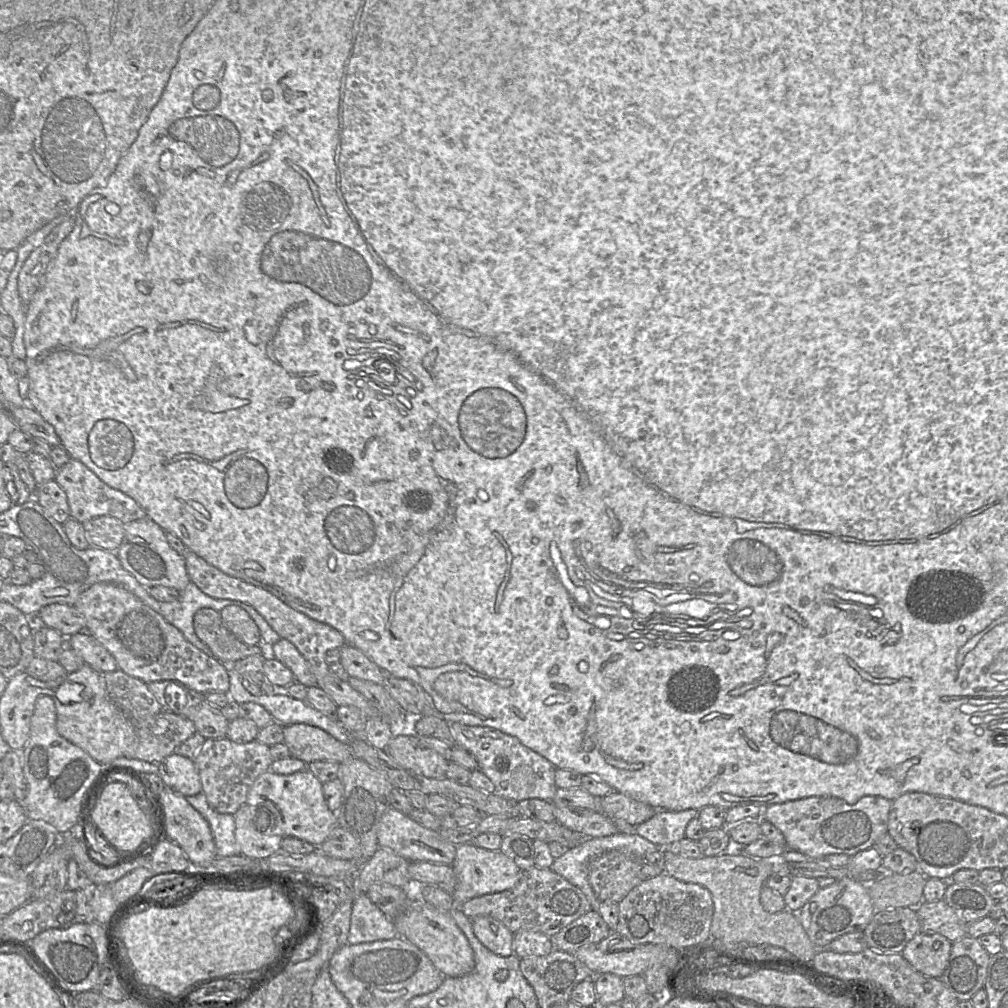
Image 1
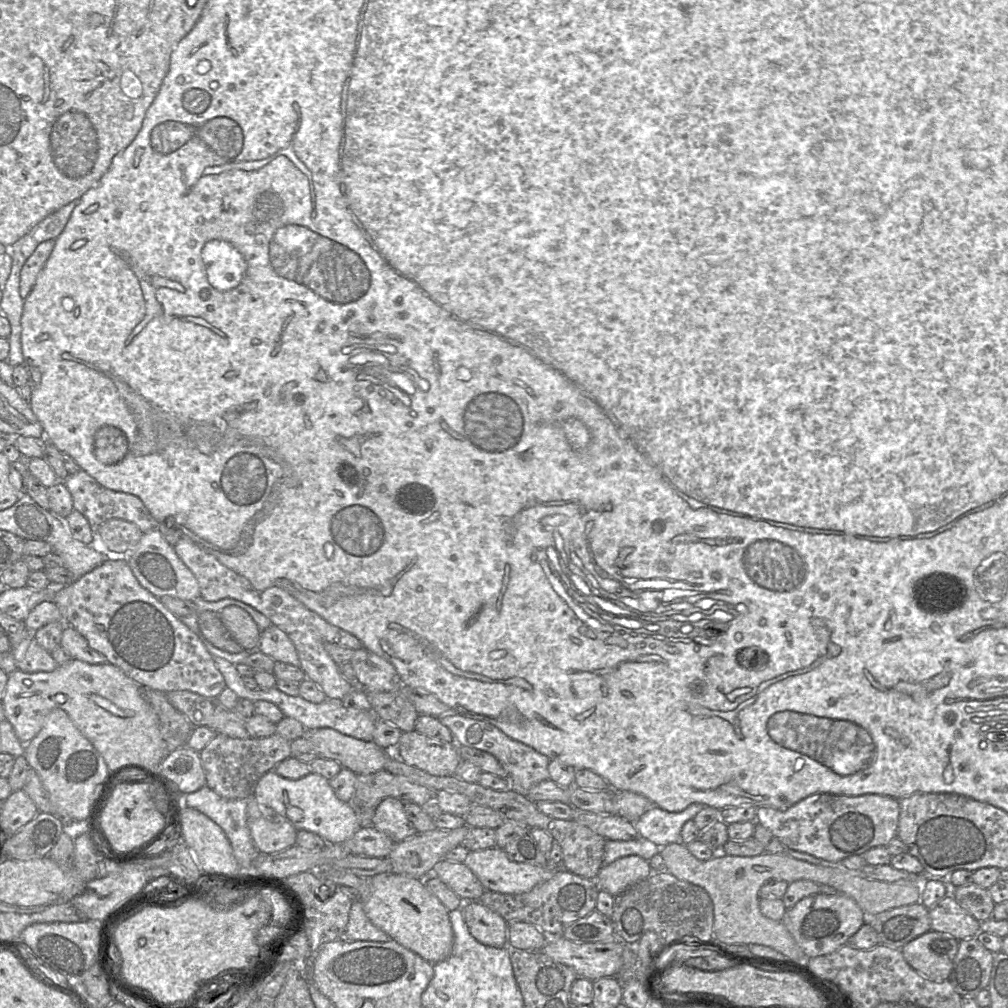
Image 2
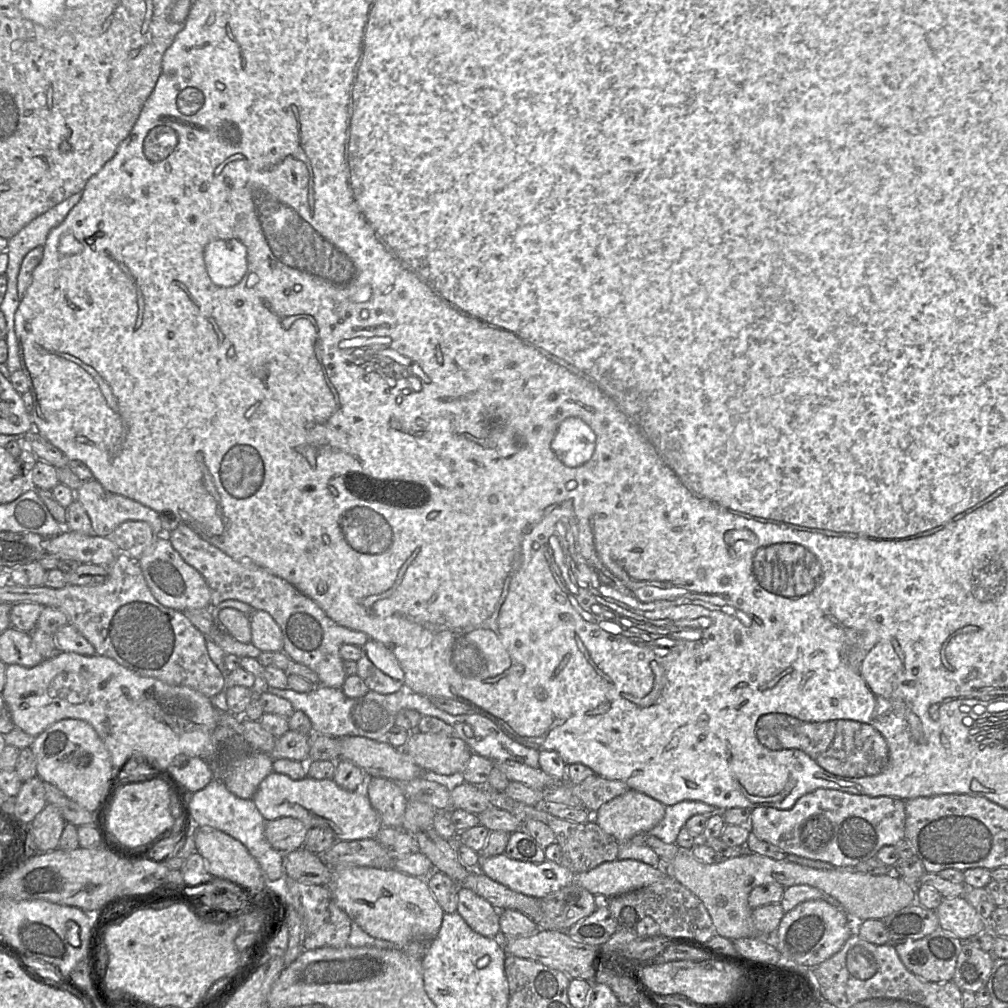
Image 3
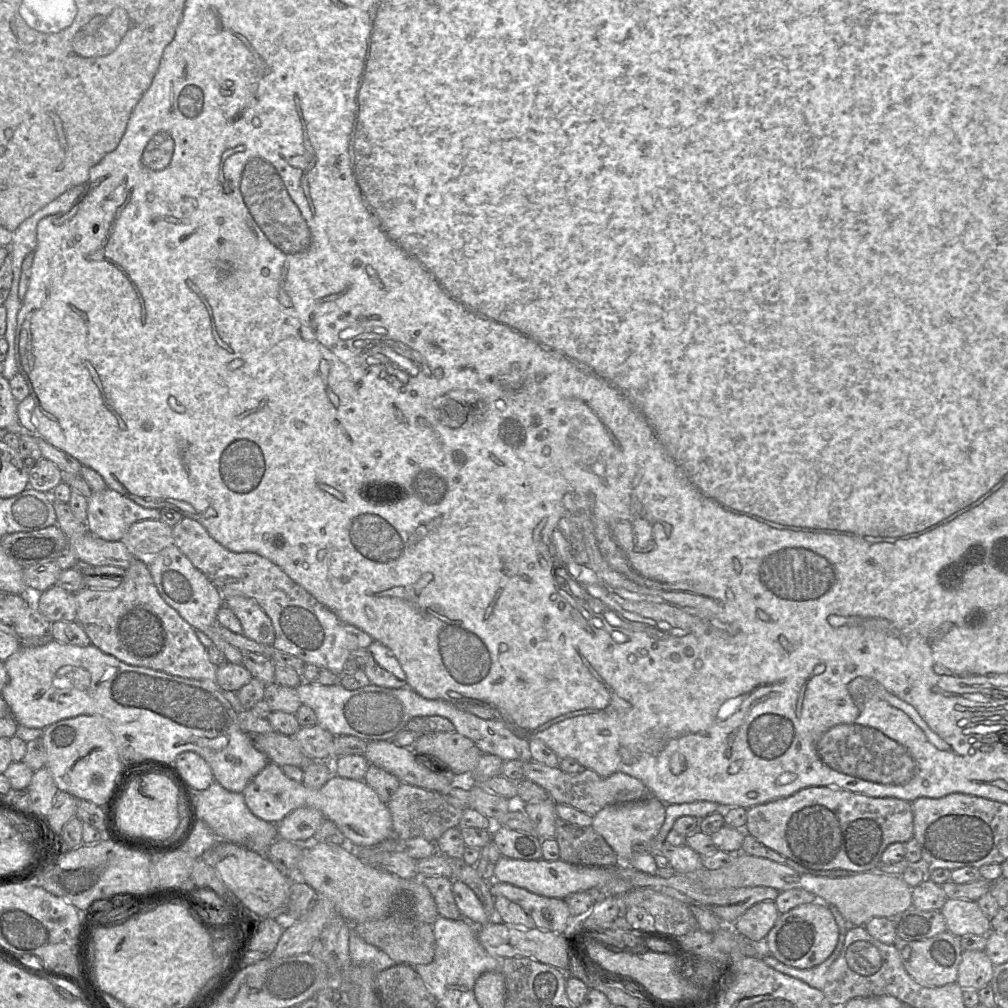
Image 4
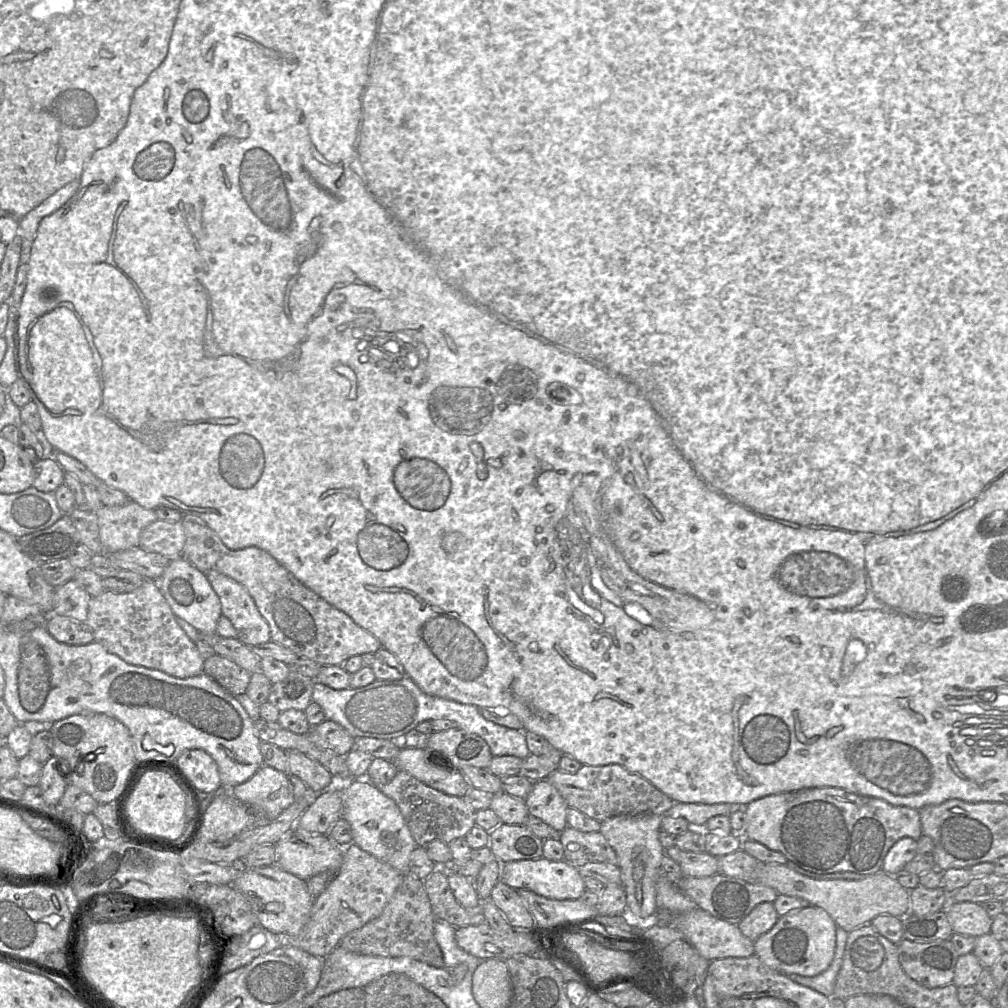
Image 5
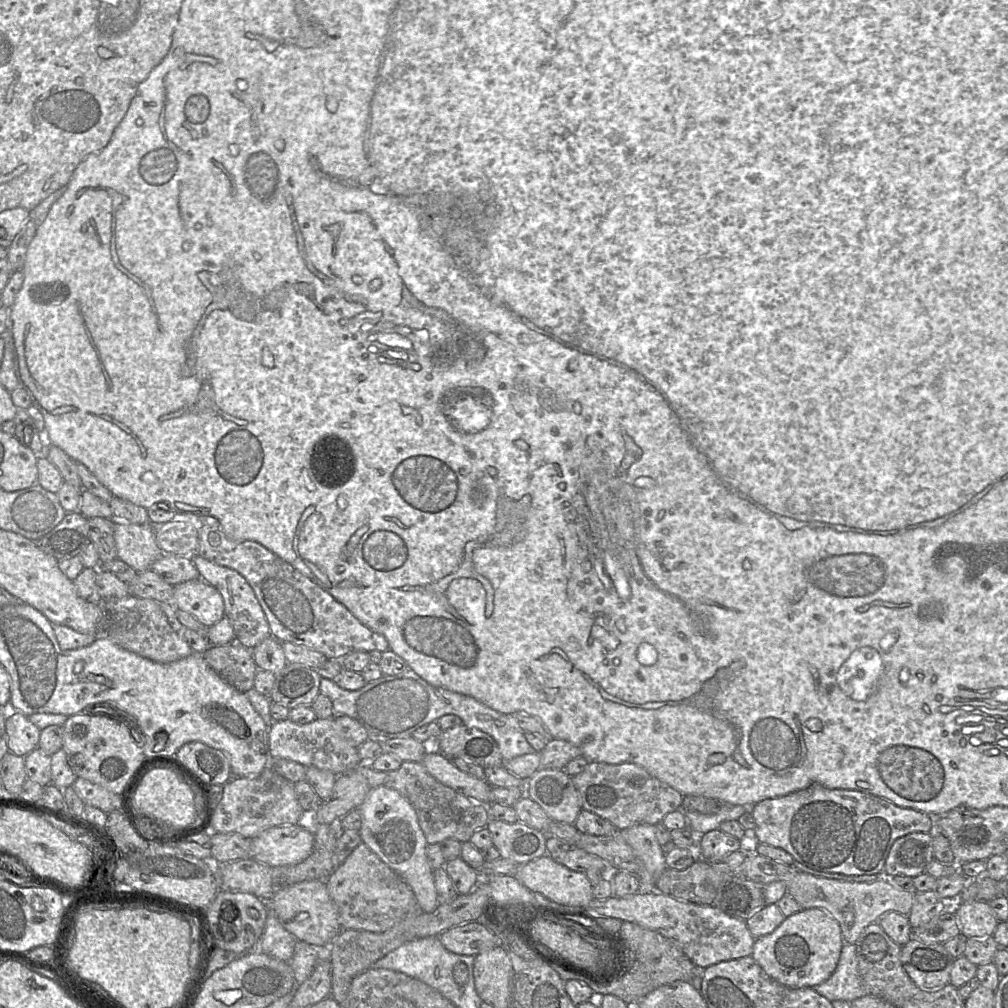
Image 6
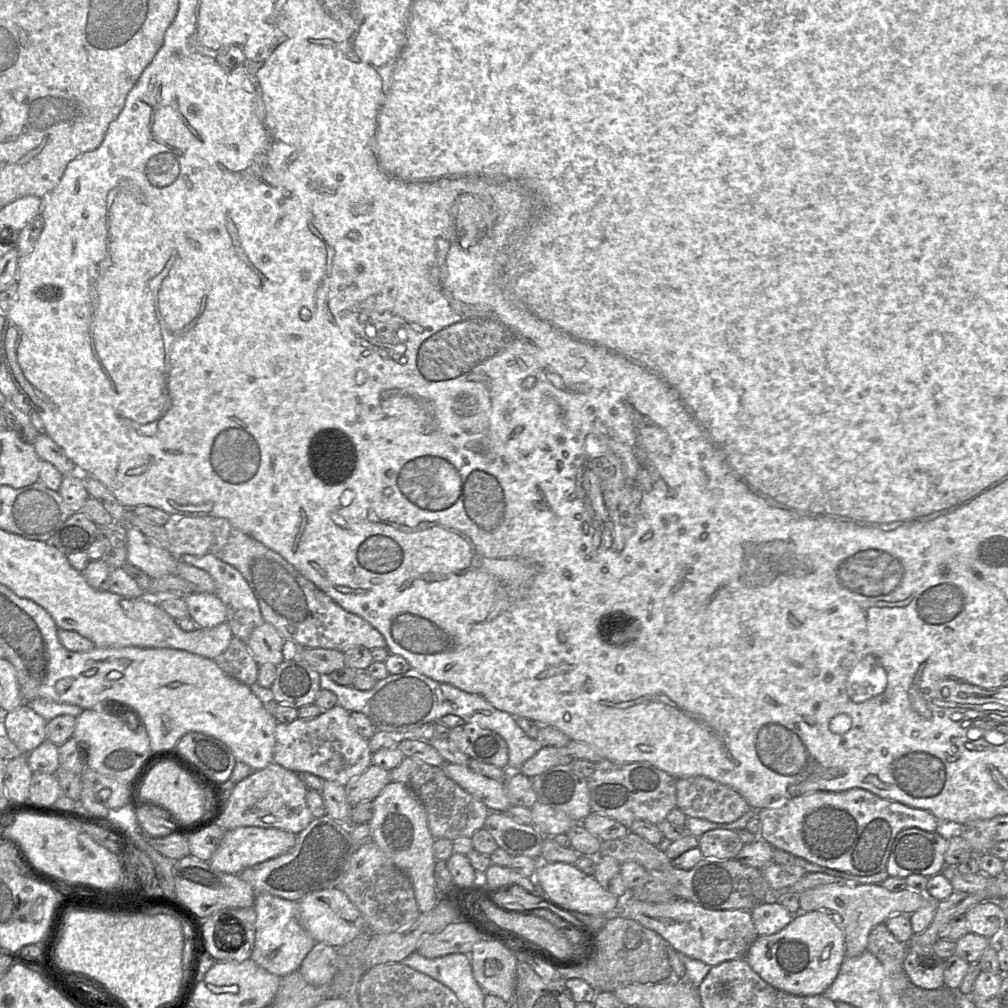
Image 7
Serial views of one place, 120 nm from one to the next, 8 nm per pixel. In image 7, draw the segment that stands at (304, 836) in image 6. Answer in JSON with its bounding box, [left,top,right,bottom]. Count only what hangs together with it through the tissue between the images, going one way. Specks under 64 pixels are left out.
[209,826,296,874]

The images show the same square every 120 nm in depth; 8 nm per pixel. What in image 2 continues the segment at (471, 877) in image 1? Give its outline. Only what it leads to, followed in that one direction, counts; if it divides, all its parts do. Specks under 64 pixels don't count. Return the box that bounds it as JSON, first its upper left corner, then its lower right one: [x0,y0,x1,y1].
[464,847,559,894]

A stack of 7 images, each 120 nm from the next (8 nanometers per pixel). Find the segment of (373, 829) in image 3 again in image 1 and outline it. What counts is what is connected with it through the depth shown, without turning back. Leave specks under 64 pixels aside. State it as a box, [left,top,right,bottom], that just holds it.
[246,769,337,847]

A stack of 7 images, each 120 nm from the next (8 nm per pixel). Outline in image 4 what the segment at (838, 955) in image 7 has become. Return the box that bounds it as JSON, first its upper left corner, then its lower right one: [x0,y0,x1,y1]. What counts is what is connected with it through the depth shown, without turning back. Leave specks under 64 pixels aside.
[766,902,839,969]

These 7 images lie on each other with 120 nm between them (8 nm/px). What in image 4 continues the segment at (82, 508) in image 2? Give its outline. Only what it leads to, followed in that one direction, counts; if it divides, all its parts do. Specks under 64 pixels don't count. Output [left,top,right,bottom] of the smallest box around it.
[87,488,160,541]

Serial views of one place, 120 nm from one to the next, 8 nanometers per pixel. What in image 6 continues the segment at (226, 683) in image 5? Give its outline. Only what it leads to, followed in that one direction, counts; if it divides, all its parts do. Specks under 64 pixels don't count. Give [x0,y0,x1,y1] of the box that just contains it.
[202,642,258,692]

